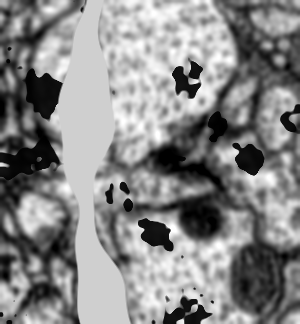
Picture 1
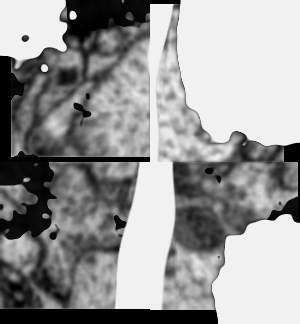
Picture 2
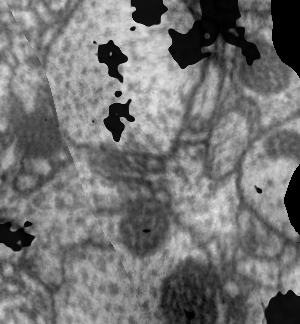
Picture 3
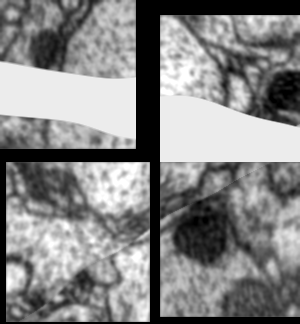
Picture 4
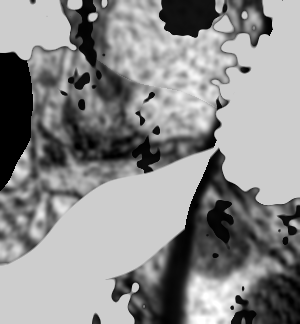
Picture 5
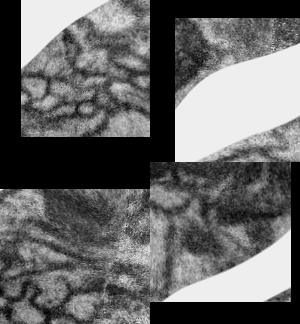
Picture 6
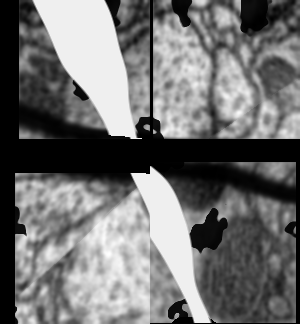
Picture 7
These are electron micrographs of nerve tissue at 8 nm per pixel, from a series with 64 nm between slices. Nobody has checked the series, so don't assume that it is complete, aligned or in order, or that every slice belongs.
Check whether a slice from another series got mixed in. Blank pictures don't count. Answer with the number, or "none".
6

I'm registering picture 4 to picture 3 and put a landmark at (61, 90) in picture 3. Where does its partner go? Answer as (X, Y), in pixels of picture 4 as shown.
(66, 137)

